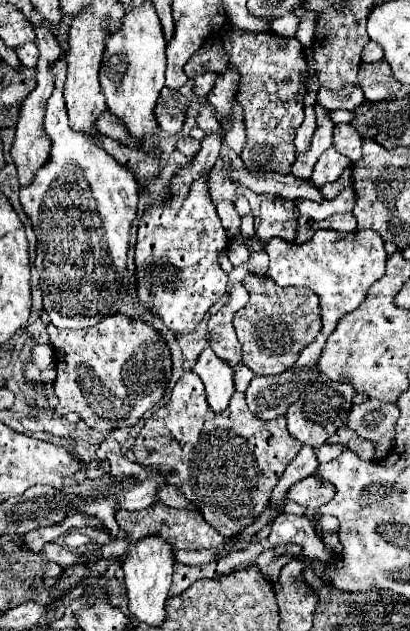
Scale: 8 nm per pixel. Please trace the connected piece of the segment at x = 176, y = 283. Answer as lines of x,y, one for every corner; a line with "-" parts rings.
227,65
217,73
215,85
209,93
211,105
221,115
221,131
207,133
201,141
201,151
191,165
177,171
171,181
171,199
153,205
145,211
137,231
137,295
145,309
159,315
163,323
177,335
183,331
195,331
207,309
227,293
227,273
219,267
219,253
227,247
227,235
221,219
209,199
209,179
205,177
221,151
223,137
233,117
233,101
237,95
239,71
235,65

